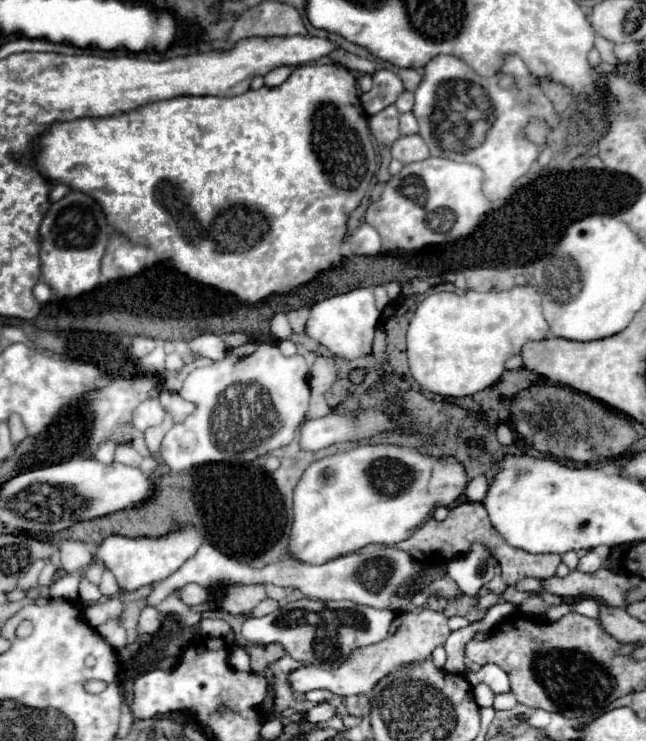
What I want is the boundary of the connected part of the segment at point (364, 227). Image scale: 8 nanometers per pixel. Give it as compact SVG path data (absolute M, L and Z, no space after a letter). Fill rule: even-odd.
M362 223L352 235L348 235L348 243L354 255L378 255L382 251L380 235L368 223Z

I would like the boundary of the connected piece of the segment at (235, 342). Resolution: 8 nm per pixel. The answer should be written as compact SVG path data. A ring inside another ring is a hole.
M228 333L228 335L222 335L222 341L228 349L234 349L234 347L250 343L250 337L246 333Z

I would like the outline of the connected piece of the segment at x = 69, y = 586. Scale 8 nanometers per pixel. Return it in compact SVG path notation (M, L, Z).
M86 569L84 571L78 571L78 573L70 573L62 579L58 579L52 587L50 587L50 597L52 599L64 599L64 601L74 601L76 599L76 587L80 583L80 577L86 575Z

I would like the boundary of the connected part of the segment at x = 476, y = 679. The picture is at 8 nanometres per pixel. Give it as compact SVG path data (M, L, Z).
M484 665L478 671L468 671L466 679L472 687L476 687L478 683L486 683L494 695L500 693L508 693L510 691L510 681L506 671L502 671L498 665Z

